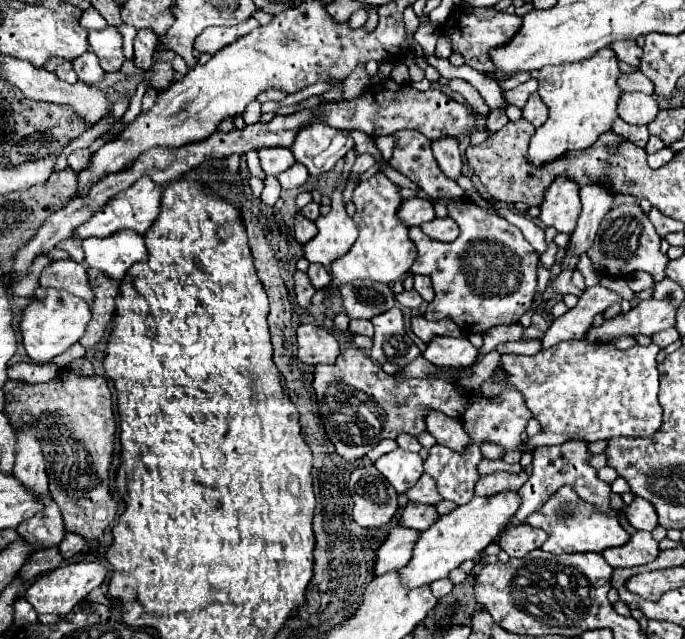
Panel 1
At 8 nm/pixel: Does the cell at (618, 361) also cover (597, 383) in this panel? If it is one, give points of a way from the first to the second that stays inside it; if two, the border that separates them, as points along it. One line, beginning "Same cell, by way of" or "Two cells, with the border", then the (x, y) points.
Same cell, by way of (609, 371)

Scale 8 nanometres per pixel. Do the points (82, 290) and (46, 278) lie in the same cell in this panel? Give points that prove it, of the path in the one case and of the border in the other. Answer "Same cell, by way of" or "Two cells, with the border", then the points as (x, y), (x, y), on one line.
Same cell, by way of (64, 284)

